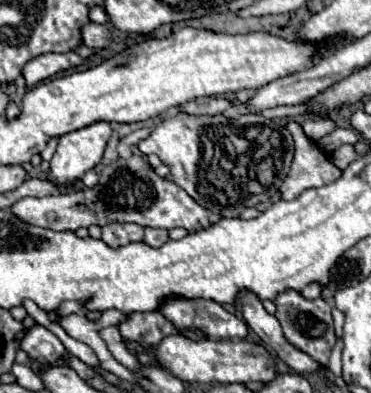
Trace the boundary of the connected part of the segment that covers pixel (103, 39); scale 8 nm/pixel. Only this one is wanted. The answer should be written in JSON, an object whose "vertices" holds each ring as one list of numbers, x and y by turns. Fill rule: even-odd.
{"vertices":[[88,23,88,27,84,27,82,39,84,39,84,43,86,43,88,47,92,47,92,49,108,47,108,45,114,41,114,37,112,37,112,33,108,31,108,27,106,27,106,25,96,25,96,23]]}

